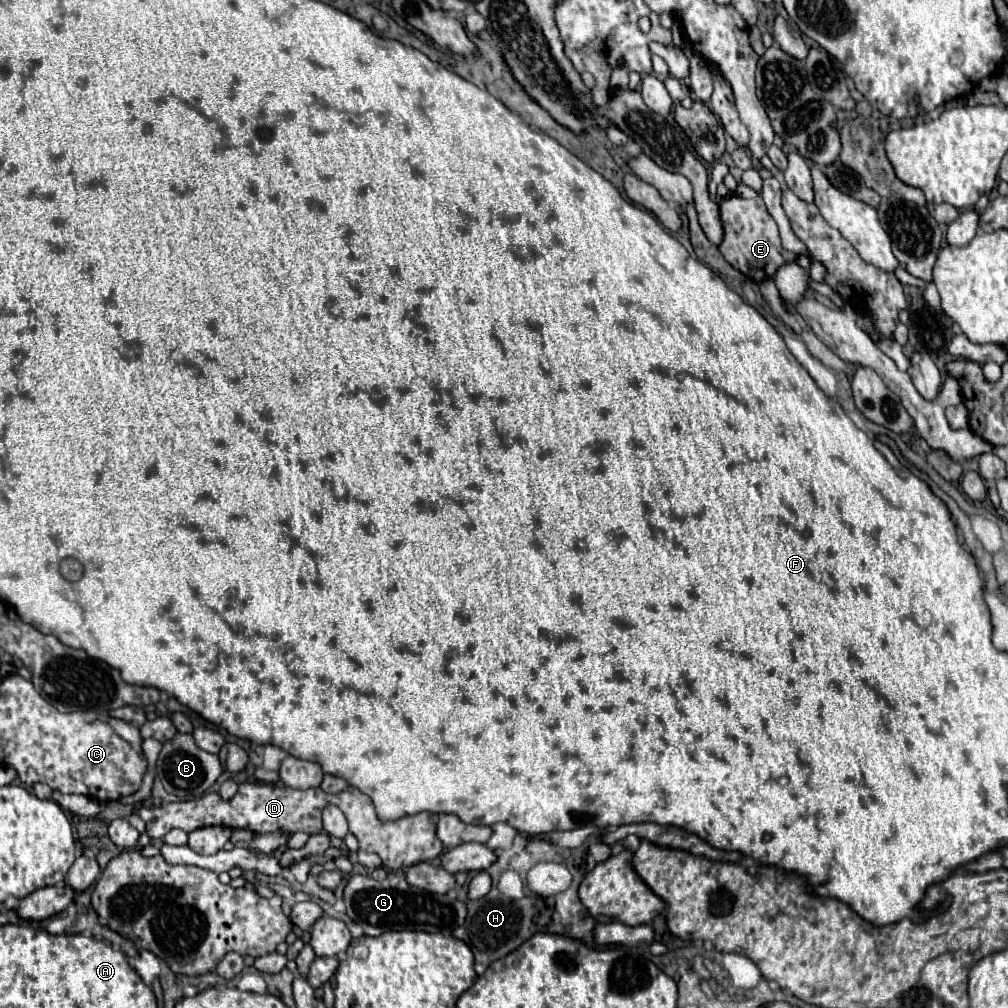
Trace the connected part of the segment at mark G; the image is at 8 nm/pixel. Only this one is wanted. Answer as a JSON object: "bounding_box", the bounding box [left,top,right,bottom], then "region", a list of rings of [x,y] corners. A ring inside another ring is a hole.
{"bounding_box":[345,872,467,936],"region":[[[389,872],[383,882],[377,882],[365,874],[351,874],[345,886],[345,904],[349,918],[357,922],[367,936],[379,936],[389,930],[423,930],[451,936],[453,930],[461,926],[467,916],[467,908],[463,902],[419,890],[407,884],[401,872]]]}

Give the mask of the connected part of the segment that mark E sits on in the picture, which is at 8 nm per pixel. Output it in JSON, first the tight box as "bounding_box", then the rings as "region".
{"bounding_box":[719,194,795,282],"region":[[[737,194],[725,198],[721,204],[721,220],[723,220],[723,230],[725,230],[725,238],[719,246],[723,258],[737,268],[741,274],[745,274],[747,278],[753,278],[755,282],[763,282],[773,278],[773,272],[795,260],[795,254],[785,250],[781,246],[781,238],[779,238],[779,230],[775,220],[771,218],[771,214],[765,208],[765,202],[761,196],[753,198],[753,200],[745,200]]]}

